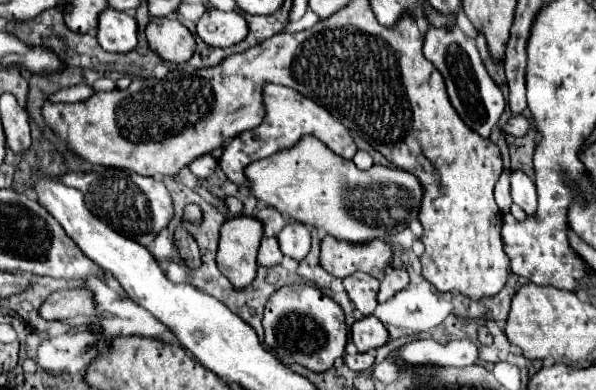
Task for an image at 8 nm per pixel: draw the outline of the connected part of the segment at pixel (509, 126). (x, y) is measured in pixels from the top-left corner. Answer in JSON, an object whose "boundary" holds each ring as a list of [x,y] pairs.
{"boundary":[[[512,116],[512,118],[502,126],[502,132],[518,138],[518,136],[524,136],[524,134],[526,134],[528,124],[530,124],[530,122],[528,122],[524,116]]]}

